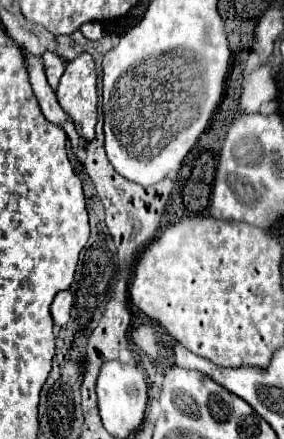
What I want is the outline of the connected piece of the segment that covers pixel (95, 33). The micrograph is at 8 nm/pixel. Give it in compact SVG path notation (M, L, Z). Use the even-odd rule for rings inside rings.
M85 23L81 27L81 33L91 39L91 41L99 41L103 37L103 29L101 29L101 23Z

